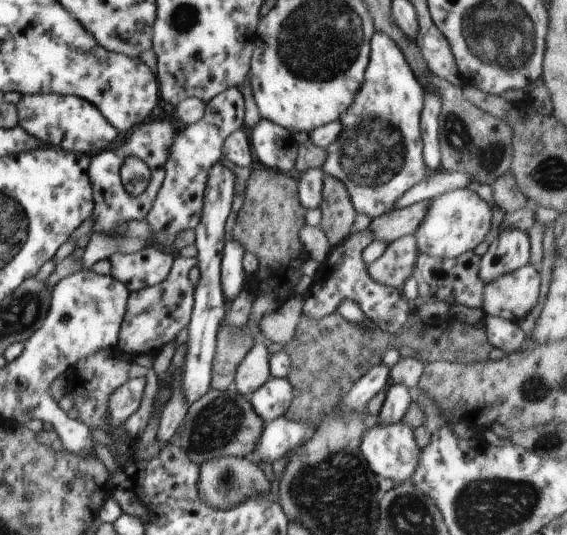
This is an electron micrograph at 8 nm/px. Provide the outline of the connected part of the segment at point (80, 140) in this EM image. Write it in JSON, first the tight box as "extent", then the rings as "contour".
{"extent":[16,93,117,155],"contour":[[[38,93],[23,95],[16,104],[20,125],[43,145],[61,147],[64,151],[92,155],[116,138],[117,130],[91,102],[74,95]]]}

